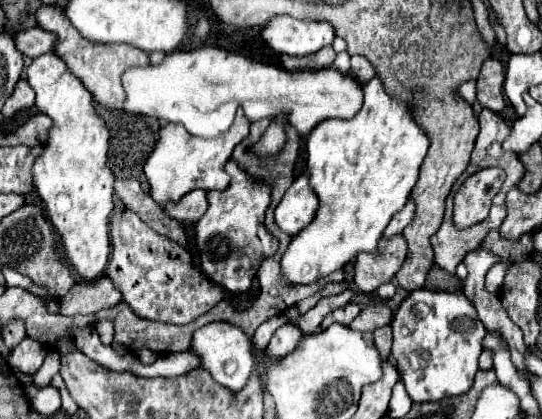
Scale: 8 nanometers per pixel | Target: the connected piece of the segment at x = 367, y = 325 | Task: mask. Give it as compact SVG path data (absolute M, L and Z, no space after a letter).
M376 304L376 306L368 306L364 308L354 322L350 324L352 330L360 330L360 332L374 332L376 328L388 326L392 318L392 310L386 304Z

